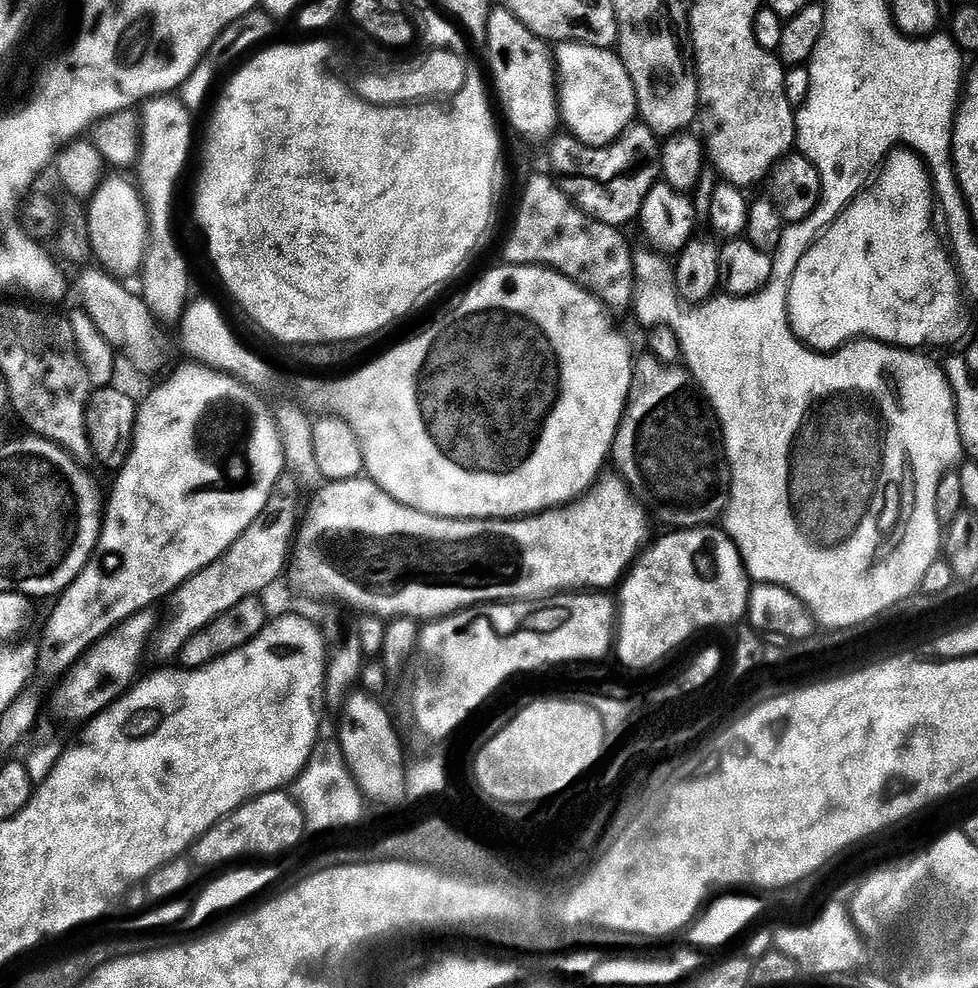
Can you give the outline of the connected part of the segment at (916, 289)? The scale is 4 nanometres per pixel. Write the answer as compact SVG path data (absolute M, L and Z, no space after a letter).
M907 146L889 152L871 183L816 237L794 270L788 291L788 323L806 347L830 353L857 338L867 338L924 350L927 344L948 344L959 338L962 281L949 249L946 244L944 249L932 225L932 200L934 204L932 173L920 153Z

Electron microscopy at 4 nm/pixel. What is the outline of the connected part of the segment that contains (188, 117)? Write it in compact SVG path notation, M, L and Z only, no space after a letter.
M174 94L153 97L143 108L144 112L141 111L140 114L143 148L138 161L138 186L145 208L149 212L150 237L146 257L150 260L172 260L172 252L178 252L176 260L185 260L185 253L170 232L170 210L174 183L181 176L190 154L193 113L183 99Z

